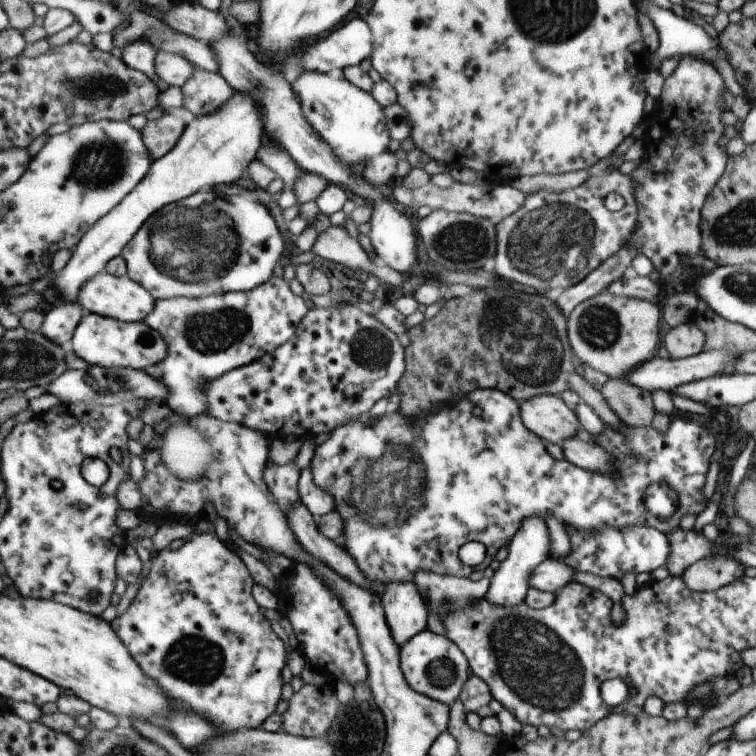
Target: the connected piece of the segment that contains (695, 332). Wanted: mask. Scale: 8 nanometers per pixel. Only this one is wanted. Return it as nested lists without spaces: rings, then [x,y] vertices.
[[[691,321],[670,328],[664,336],[663,348],[669,358],[681,359],[703,351],[704,336],[697,325]]]

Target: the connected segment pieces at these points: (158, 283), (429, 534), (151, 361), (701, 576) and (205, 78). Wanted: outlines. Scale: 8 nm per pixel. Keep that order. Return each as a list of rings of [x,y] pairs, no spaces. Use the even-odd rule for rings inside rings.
[[[206,187],[189,198],[158,210],[141,228],[122,253],[128,264],[129,278],[150,290],[153,298],[199,298],[213,294],[255,289],[271,278],[275,260],[283,252],[283,240],[269,218],[269,212],[245,196],[217,192]]]
[[[474,388],[465,396],[458,394],[457,399],[454,402],[439,404],[435,406],[433,410],[429,412],[419,412],[417,416],[409,416],[405,418],[399,410],[395,410],[391,413],[385,414],[383,418],[375,420],[375,422],[369,422],[368,424],[363,424],[360,418],[355,418],[355,420],[349,420],[341,426],[337,426],[335,429],[331,430],[328,434],[327,439],[322,442],[319,446],[315,448],[315,456],[312,457],[309,465],[309,472],[313,484],[321,490],[325,490],[327,494],[333,496],[333,506],[334,510],[339,514],[339,518],[343,520],[343,532],[341,532],[341,543],[345,554],[351,556],[351,560],[355,562],[355,566],[361,570],[361,574],[369,576],[369,584],[373,582],[371,586],[371,592],[376,595],[381,596],[385,586],[391,582],[412,582],[413,576],[417,574],[417,570],[421,572],[432,572],[438,574],[439,576],[453,576],[453,578],[467,578],[471,572],[474,570],[485,570],[489,563],[495,558],[495,553],[499,548],[509,544],[509,541],[512,540],[512,537],[515,536],[517,530],[520,528],[520,525],[523,524],[525,518],[529,516],[539,516],[539,518],[545,519],[546,516],[553,516],[557,520],[562,521],[567,526],[573,526],[575,530],[585,530],[585,532],[593,532],[593,530],[599,530],[601,526],[609,524],[613,528],[627,528],[627,526],[635,525],[647,525],[655,530],[659,530],[664,535],[671,530],[679,527],[679,520],[687,514],[691,516],[697,516],[705,505],[707,500],[703,498],[701,494],[701,488],[703,484],[707,481],[705,480],[705,474],[707,474],[707,464],[709,464],[709,458],[715,450],[715,437],[714,434],[711,434],[703,422],[699,420],[693,420],[693,418],[687,418],[687,416],[671,416],[669,421],[669,426],[665,432],[657,432],[653,430],[653,427],[649,428],[629,428],[626,424],[621,423],[619,428],[611,428],[611,426],[603,425],[603,432],[593,439],[593,442],[597,446],[601,446],[605,452],[613,454],[615,458],[615,472],[611,474],[601,474],[601,472],[589,472],[589,470],[581,470],[581,467],[573,466],[570,462],[566,460],[555,460],[551,458],[547,452],[545,452],[545,441],[542,441],[540,438],[537,438],[536,434],[529,432],[525,428],[524,423],[521,422],[519,418],[519,402],[513,399],[509,394],[503,394],[500,390],[487,389],[487,388]],[[473,408],[479,408],[478,416],[473,414]],[[648,484],[665,484],[667,488],[672,488],[677,494],[677,510],[665,518],[665,520],[659,520],[655,516],[651,516],[643,504],[643,492],[647,488]],[[471,540],[481,542],[485,547],[485,555],[483,561],[474,567],[465,567],[457,558],[457,550],[461,548],[462,544],[469,542]]]
[[[86,313],[81,319],[70,346],[76,356],[82,358],[89,365],[99,365],[105,368],[134,368],[149,371],[163,362],[169,354],[168,343],[149,323],[123,322],[108,316]]]
[[[709,556],[691,564],[681,579],[688,590],[710,592],[741,578],[744,568],[743,564],[735,562],[731,556]]]
[[[201,67],[181,90],[183,104],[197,118],[221,110],[235,96],[236,91],[224,75]]]

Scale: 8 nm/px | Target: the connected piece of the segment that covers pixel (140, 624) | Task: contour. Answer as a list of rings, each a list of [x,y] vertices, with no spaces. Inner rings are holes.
[[[213,530],[193,533],[193,538],[177,550],[153,551],[150,538],[140,538],[137,542],[151,555],[149,573],[127,610],[111,622],[113,630],[120,635],[143,672],[159,682],[174,702],[173,708],[199,712],[209,720],[217,718],[215,726],[219,728],[257,728],[279,702],[279,672],[285,666],[285,652],[281,640],[271,632],[271,624],[249,594],[251,578],[241,564],[239,553],[219,540]]]

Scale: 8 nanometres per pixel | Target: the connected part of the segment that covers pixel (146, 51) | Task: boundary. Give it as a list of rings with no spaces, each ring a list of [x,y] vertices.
[[[141,37],[137,42],[129,44],[123,50],[122,58],[127,63],[127,66],[133,67],[135,70],[140,70],[143,74],[147,74],[149,78],[152,78],[153,82],[160,89],[160,92],[164,92],[171,86],[157,74],[157,54],[159,54],[159,50],[147,38]]]

